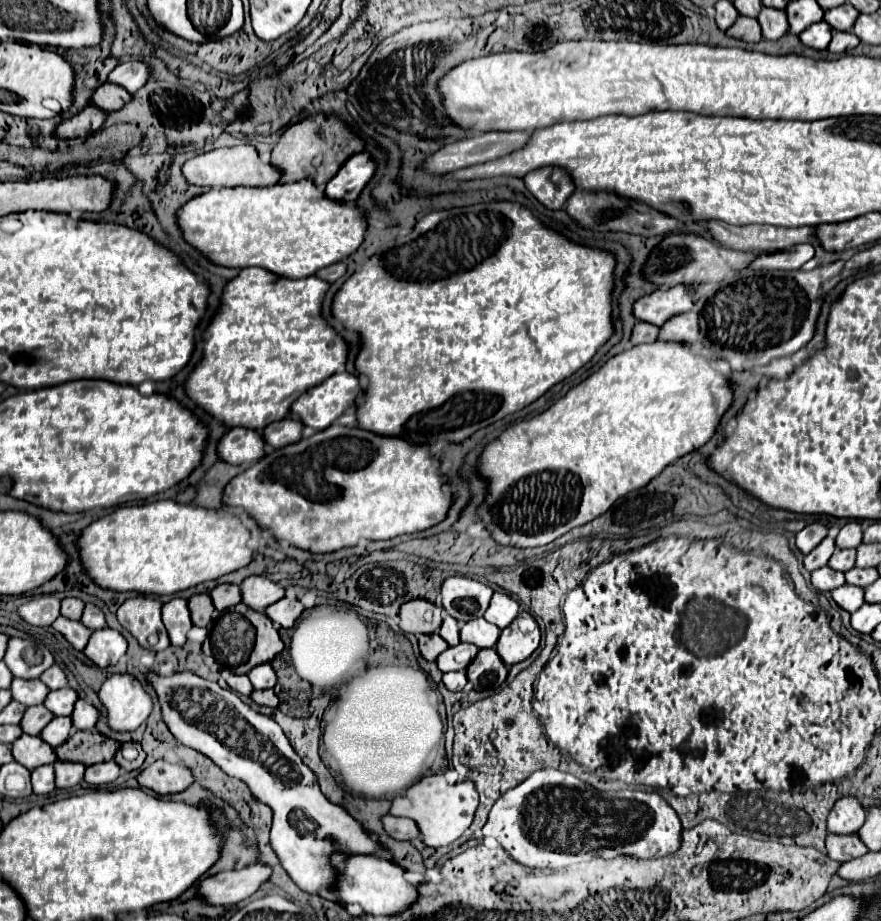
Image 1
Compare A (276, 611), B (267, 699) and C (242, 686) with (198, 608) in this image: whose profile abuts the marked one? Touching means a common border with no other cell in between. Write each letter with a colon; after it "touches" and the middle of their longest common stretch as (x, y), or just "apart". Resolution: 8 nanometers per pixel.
A: apart
B: apart
C: apart

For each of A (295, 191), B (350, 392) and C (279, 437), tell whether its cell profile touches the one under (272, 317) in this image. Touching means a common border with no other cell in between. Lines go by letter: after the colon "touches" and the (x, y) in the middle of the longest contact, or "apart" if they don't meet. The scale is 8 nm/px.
A: touches (276, 273)
B: touches (312, 387)
C: touches (272, 421)

